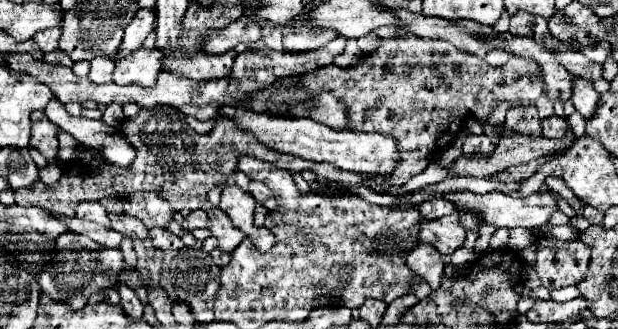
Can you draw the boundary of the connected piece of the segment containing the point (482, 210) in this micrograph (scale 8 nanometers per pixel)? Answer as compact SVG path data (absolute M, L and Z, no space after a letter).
M448 191L442 197L452 201L458 209L470 211L478 217L482 223L490 223L496 227L526 227L534 229L544 223L548 223L550 215L558 209L556 207L556 197L552 193L532 193L528 197L512 197L506 193L486 193L486 195L476 195L472 191Z

